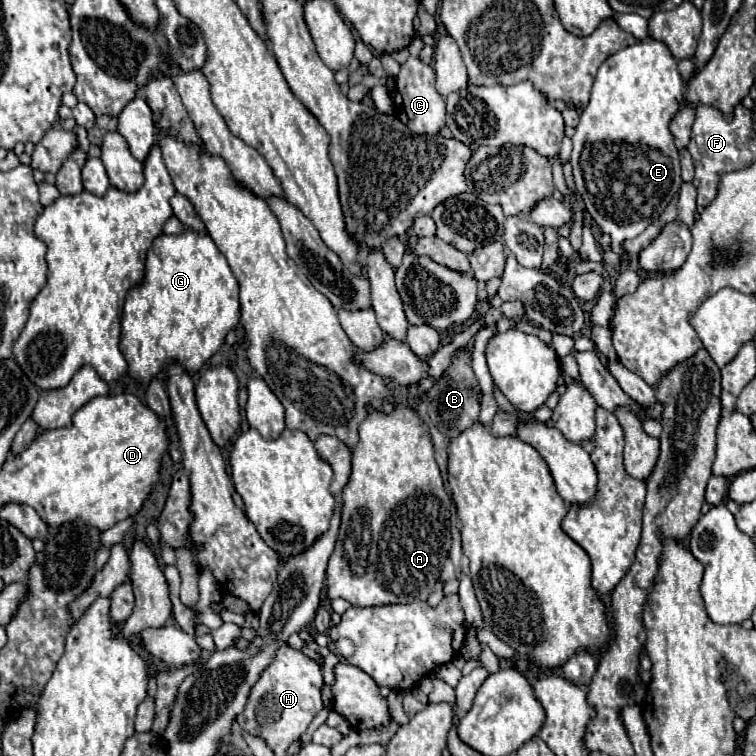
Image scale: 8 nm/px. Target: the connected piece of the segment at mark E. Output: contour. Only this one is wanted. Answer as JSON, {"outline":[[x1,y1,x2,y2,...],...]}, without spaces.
{"outline":[[643,39,635,45,621,49,611,55,597,71,589,105,581,113,581,121,573,135,571,167,577,183,577,191,599,229,609,233,615,247,623,241,643,233,669,205,673,195,681,187,679,175,679,153,669,131,671,119,677,115,683,101,683,81,677,71,669,47,663,41]]}

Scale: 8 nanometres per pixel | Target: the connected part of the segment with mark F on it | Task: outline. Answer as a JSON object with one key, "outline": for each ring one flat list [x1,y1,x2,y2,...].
{"outline":[[697,105,695,113,697,113,697,117,695,117,695,123,693,123,693,135,691,135,691,143,689,143,687,149,689,149,689,153,693,157,693,163,695,163,693,185,697,189,697,205,707,207,717,197,721,177,729,171,737,171,737,169,743,167,741,161,739,161,739,153,749,143,751,115,743,105,735,107,733,121,729,121,729,123,713,107]]}

